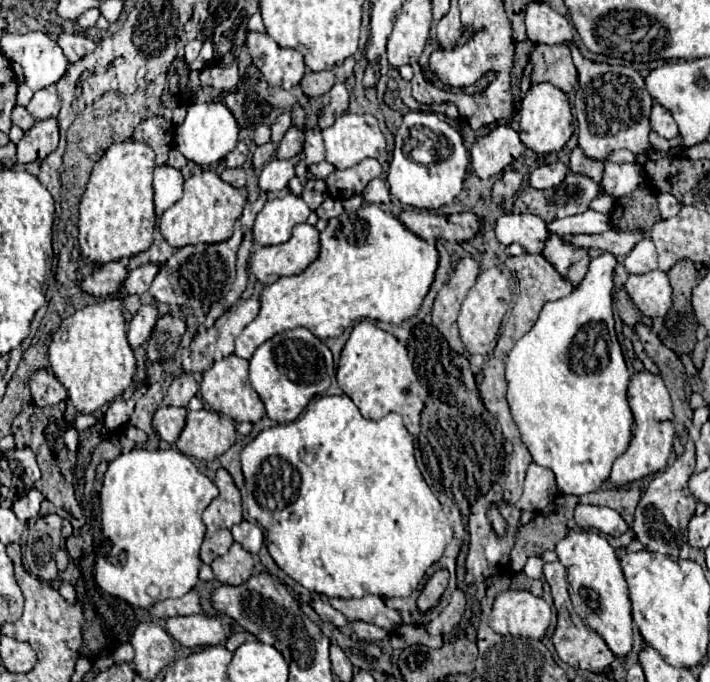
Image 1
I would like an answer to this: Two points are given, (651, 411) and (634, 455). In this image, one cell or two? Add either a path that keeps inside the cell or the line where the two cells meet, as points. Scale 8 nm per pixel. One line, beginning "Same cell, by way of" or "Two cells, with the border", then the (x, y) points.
Same cell, by way of (649, 449)

